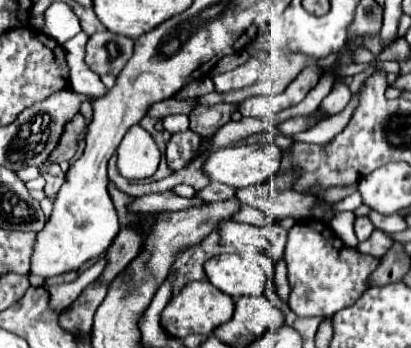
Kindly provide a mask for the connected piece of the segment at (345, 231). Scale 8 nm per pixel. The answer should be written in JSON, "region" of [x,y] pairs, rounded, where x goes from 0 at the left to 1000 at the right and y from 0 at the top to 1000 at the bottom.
{"region":[[[832,609],[803,638],[803,655],[813,655],[813,667],[822,672],[822,684],[827,690],[837,690],[842,695],[842,707],[866,707],[871,701],[871,690],[866,690],[866,678],[861,678],[861,615],[852,609],[852,621],[832,621]]]}

